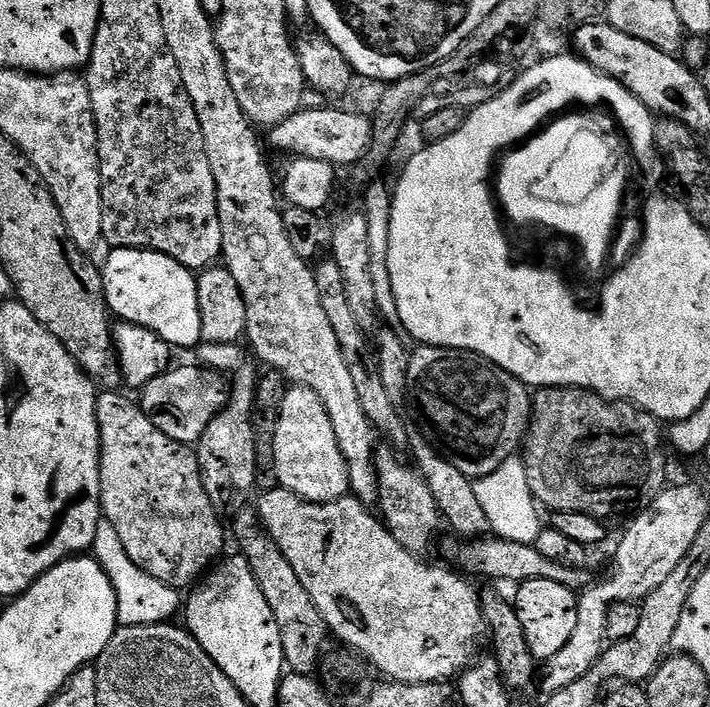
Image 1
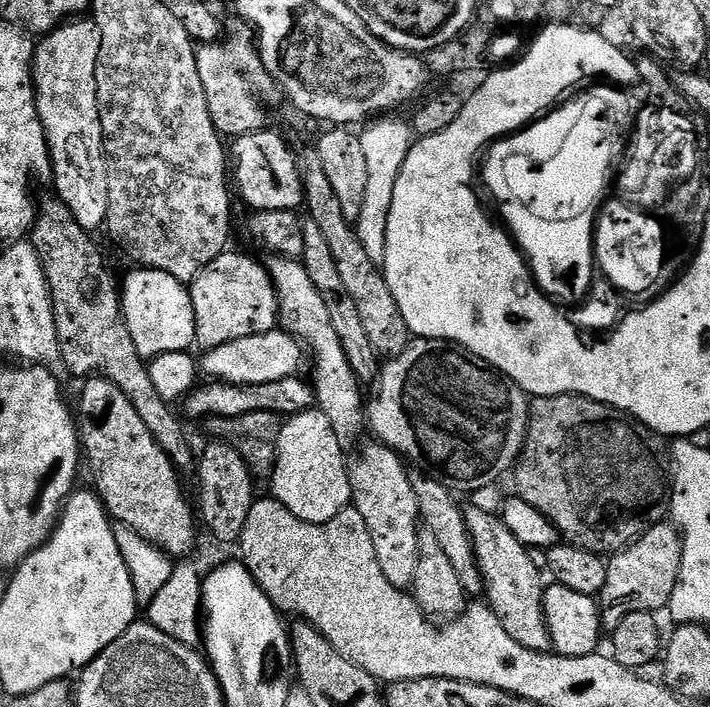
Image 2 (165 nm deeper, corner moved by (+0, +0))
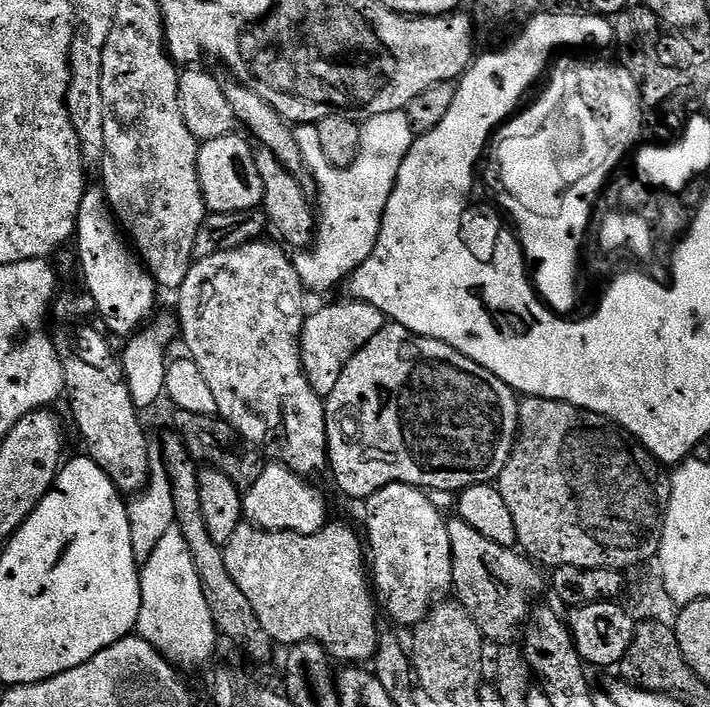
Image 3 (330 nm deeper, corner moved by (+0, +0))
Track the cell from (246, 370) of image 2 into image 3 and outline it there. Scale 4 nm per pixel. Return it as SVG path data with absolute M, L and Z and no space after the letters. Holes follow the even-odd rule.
M359 302L332 304L329 308L320 308L309 315L304 322L304 332L300 335L301 356L304 373L308 376L311 388L322 398L328 397L334 390L338 377L350 358L378 334L386 323L386 317L374 306Z

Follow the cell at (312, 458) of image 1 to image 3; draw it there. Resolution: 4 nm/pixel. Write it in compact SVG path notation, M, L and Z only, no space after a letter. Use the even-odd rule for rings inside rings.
M265 463L258 482L243 493L244 520L265 532L297 532L309 536L322 530L329 519L328 508L308 484L311 483L305 477L297 476L282 464Z

